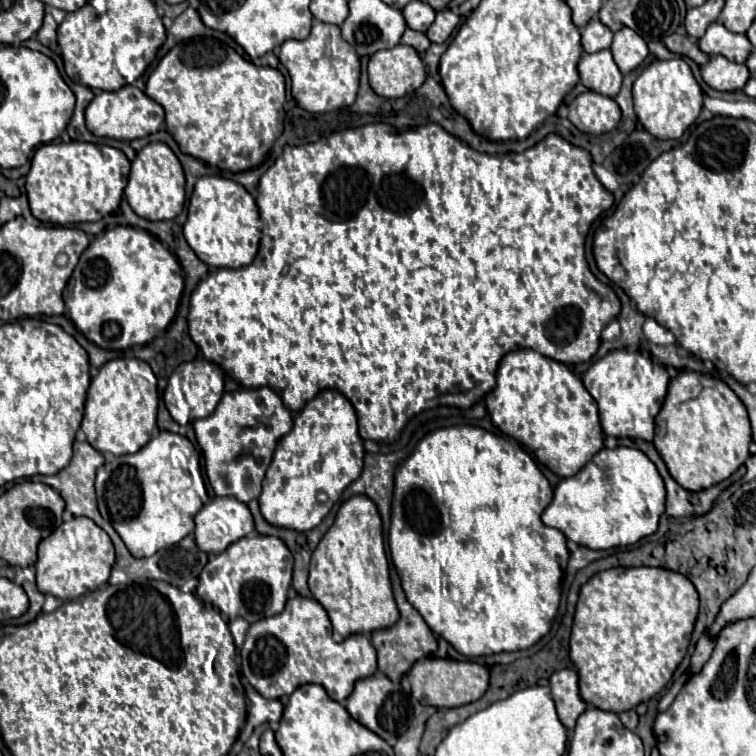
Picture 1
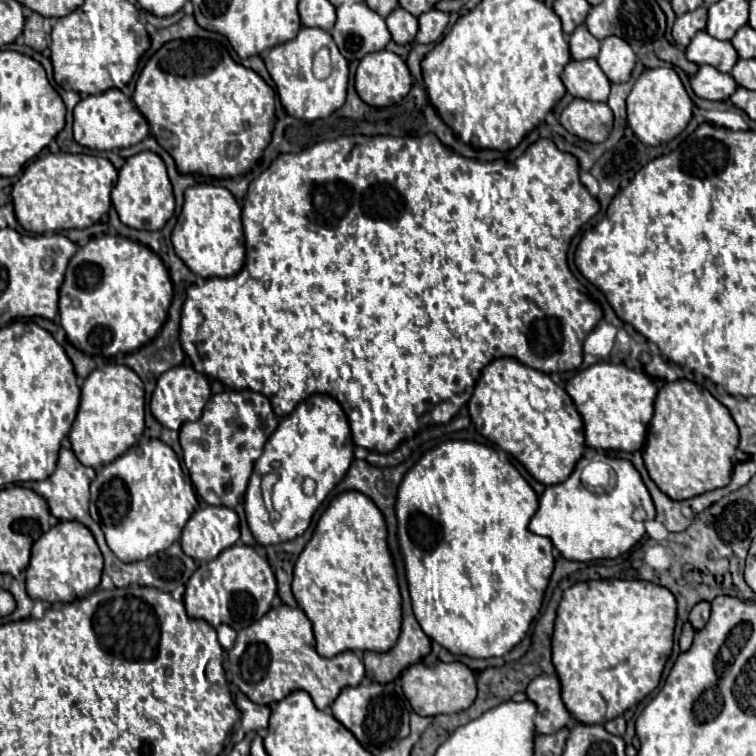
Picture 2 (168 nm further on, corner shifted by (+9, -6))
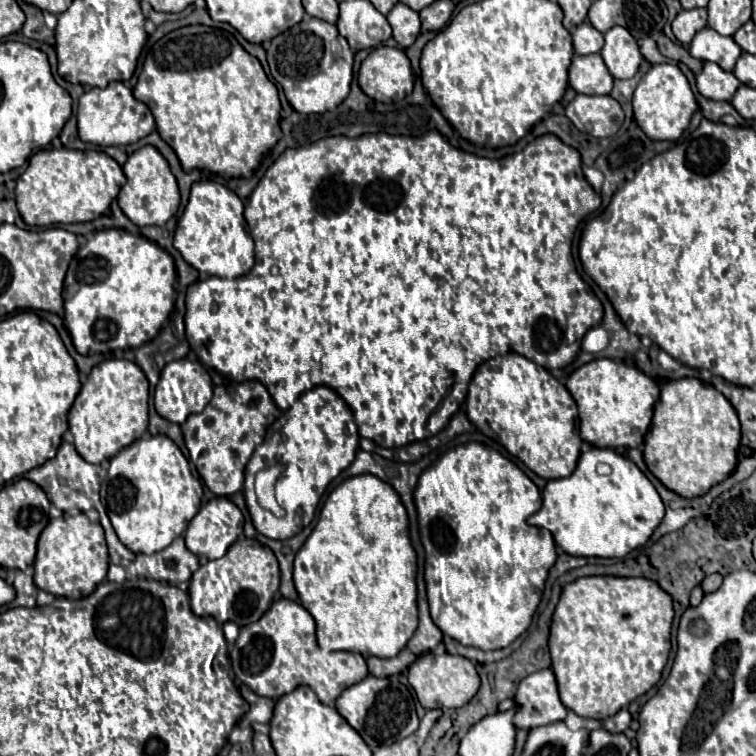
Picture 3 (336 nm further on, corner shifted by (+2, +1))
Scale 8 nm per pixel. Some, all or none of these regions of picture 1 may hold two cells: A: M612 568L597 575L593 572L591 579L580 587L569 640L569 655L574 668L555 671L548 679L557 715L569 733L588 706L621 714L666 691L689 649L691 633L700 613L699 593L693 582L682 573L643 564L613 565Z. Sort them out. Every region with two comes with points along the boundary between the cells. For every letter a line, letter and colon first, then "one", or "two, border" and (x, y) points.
A: two, border (575, 667), (578, 675), (578, 694), (588, 705)

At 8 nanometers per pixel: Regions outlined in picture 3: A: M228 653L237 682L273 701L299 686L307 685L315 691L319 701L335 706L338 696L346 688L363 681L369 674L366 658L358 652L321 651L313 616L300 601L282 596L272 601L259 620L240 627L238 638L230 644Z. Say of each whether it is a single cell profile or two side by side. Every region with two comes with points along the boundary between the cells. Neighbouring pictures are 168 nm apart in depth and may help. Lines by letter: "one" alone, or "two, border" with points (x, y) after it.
A: one

